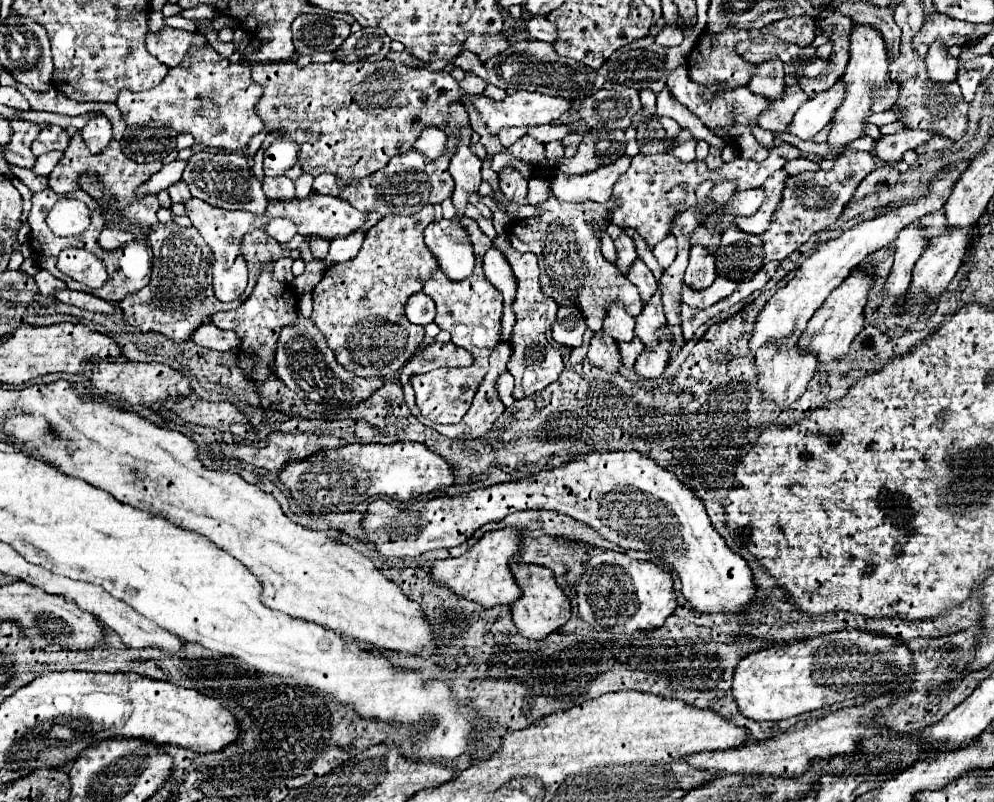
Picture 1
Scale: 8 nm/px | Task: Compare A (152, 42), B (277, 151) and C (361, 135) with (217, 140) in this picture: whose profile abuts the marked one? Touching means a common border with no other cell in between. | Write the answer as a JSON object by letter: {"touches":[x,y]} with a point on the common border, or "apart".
{"A":{"touches":[187,53]},"B":"apart","C":{"touches":[258,98]}}

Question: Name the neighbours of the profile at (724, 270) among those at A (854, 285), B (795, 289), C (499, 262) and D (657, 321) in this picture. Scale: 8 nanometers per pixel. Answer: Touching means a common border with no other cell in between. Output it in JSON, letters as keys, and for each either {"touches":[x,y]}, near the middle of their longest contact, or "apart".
{"A":"apart","B":"apart","C":"apart","D":"apart"}

